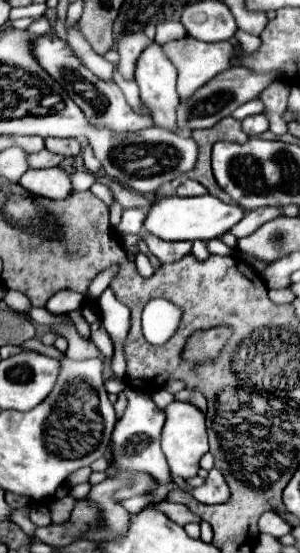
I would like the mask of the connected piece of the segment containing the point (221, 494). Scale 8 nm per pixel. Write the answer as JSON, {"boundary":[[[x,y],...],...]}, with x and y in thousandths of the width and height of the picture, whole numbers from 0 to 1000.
{"boundary":[[[720,846],[697,852],[683,877],[633,881],[623,890],[677,911],[757,910],[770,902],[770,884],[763,884],[743,859]]]}

